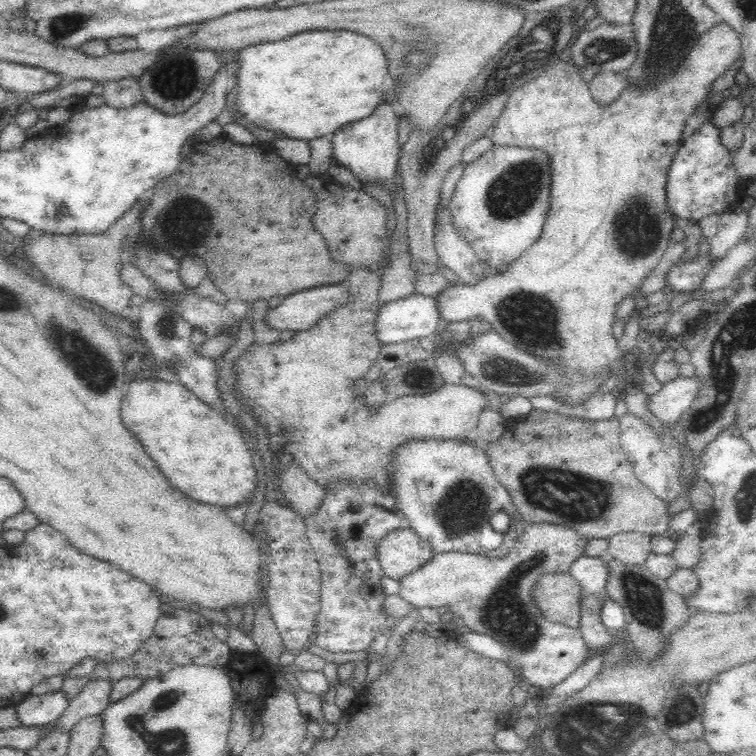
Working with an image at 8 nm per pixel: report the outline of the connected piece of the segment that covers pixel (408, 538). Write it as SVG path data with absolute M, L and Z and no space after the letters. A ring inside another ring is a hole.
M398 527L376 546L376 557L385 576L399 580L420 568L434 556L434 549L411 527Z

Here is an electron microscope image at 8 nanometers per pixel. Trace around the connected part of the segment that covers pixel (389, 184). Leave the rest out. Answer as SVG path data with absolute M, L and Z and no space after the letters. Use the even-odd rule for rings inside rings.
M382 102L370 116L346 124L331 135L335 162L354 173L361 182L360 189L370 184L374 186L382 184L391 193L396 192L396 178L398 178L396 168L401 149L398 144L398 123L399 118L392 102Z

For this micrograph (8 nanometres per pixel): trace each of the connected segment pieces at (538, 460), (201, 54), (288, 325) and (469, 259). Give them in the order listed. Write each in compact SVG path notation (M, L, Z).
M533 409L523 418L505 419L500 440L484 444L494 476L510 493L520 519L526 524L548 522L568 525L587 539L608 538L620 532L662 535L671 515L668 503L636 479L633 466L620 444L619 418L582 420Z
M165 49L166 54L156 60L156 65L150 66L142 76L138 78L140 89L142 89L143 100L166 114L180 114L186 112L192 104L196 104L205 93L205 88L210 86L213 76L221 67L222 52L216 50L194 50L194 49Z
M346 283L328 284L286 295L283 302L269 309L266 324L276 330L305 331L312 328L323 316L349 298Z
M438 202L438 208L436 208L436 210L441 213L438 213L436 220L434 220L433 241L437 258L442 261L444 268L453 270L459 283L470 285L478 284L480 280L486 278L489 274L493 274L494 271L490 270L488 266L476 256L476 253L474 253L468 241L461 235L461 232L457 232L454 228L451 216L449 215L448 206L443 208L443 206L439 206Z

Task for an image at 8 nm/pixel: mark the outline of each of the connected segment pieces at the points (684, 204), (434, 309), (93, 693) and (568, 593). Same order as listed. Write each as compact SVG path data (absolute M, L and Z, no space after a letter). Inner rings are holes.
M705 121L684 140L673 158L666 178L666 203L678 218L700 221L710 214L722 214L730 204L738 205L748 181L736 172L730 151L722 143L721 128Z
M414 293L410 296L381 304L376 316L376 335L379 342L384 344L400 344L410 340L434 337L443 326L440 320L440 309L435 296L424 296Z
M104 679L89 680L78 694L71 698L64 714L54 722L58 731L70 731L83 718L101 714L110 704L113 683Z
M544 574L532 590L540 611L557 624L580 625L580 586L569 574Z

